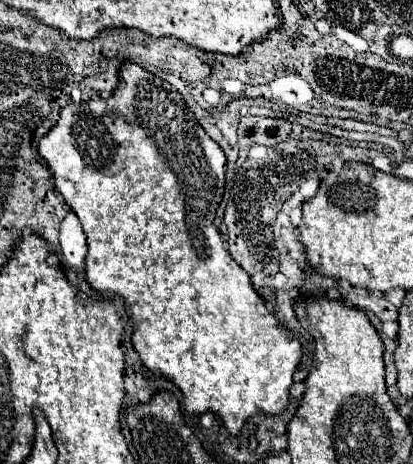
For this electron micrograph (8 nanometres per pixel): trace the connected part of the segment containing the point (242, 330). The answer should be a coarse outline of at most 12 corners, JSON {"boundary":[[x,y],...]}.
{"boundary":[[125,61],[41,137],[85,275],[185,411],[289,403],[299,339],[213,225],[225,153]]}

